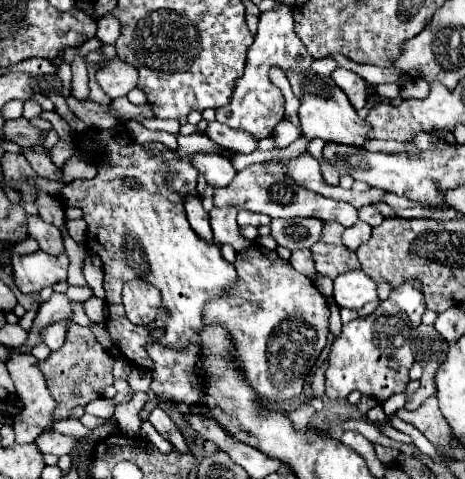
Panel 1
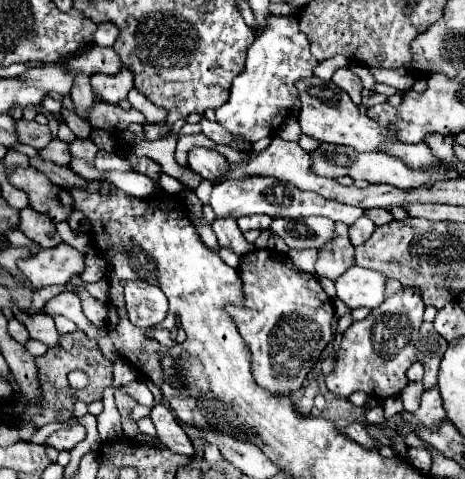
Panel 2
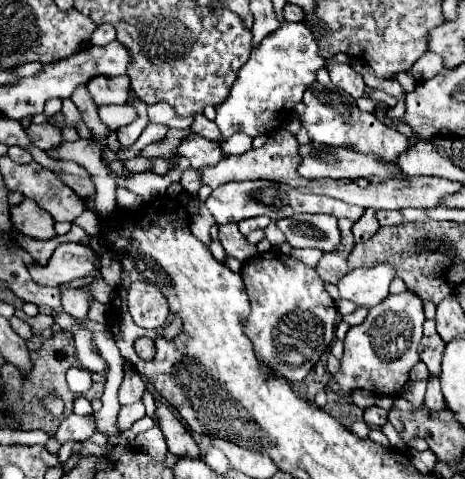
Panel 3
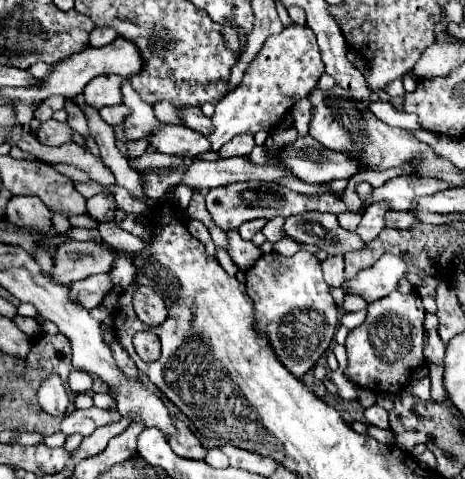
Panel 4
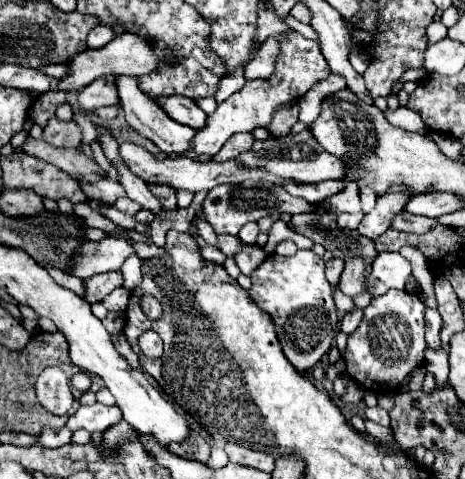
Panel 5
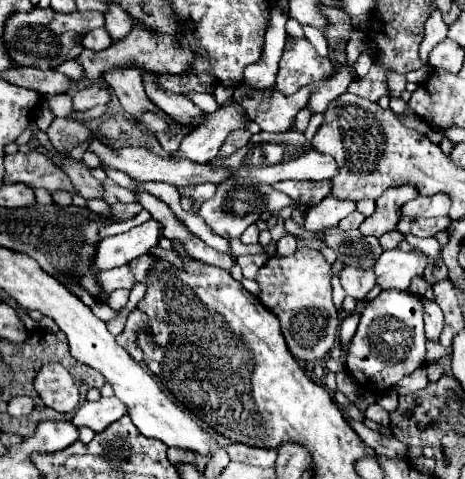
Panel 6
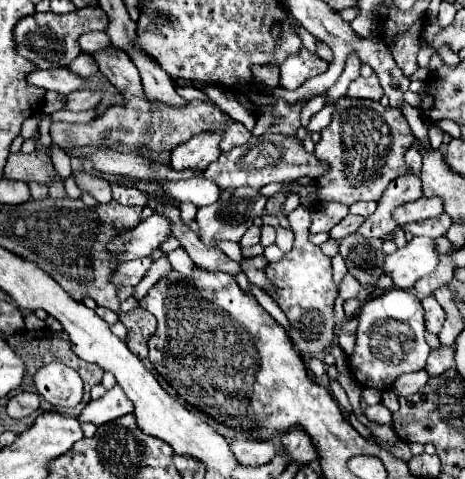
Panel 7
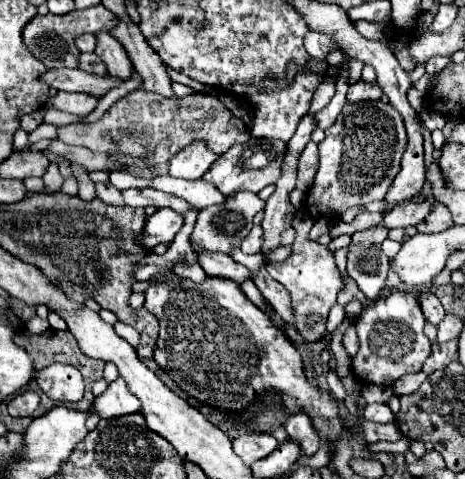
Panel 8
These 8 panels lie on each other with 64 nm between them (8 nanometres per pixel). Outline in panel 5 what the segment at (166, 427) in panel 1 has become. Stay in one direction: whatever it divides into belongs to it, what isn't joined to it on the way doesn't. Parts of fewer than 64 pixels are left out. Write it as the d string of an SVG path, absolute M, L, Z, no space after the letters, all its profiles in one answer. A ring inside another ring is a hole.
M192 432L192 436L188 436L182 442L174 442L168 444L170 452L174 452L180 458L188 458L188 460L198 460L198 462L206 462L210 458L210 446L208 442L198 434Z

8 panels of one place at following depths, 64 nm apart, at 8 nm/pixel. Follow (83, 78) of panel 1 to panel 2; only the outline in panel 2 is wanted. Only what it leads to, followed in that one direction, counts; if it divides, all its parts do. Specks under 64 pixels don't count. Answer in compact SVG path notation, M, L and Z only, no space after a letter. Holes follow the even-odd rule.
M78 74L74 78L70 96L72 96L72 102L76 106L76 114L82 116L82 118L86 118L88 108L94 104L94 92L92 92L92 86L90 86L90 76Z

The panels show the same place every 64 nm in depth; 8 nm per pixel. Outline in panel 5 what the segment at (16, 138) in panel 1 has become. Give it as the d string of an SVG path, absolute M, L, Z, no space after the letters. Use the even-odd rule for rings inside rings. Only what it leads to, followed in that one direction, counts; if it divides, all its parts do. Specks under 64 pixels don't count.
M56 116L50 118L48 124L44 126L42 138L56 148L76 148L82 140L80 128L74 122L62 122L56 120Z

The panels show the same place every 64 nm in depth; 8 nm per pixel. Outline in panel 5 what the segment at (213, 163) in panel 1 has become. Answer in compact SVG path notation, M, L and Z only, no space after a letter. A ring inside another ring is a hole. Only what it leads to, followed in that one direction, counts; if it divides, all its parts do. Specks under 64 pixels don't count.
M120 76L116 80L116 86L118 86L118 94L120 94L120 106L124 110L124 116L126 116L130 128L134 128L140 136L152 140L168 156L192 150L192 138L196 136L196 130L174 122L154 100L148 100L148 96L144 96L144 92L140 92L140 88L136 84L136 78Z

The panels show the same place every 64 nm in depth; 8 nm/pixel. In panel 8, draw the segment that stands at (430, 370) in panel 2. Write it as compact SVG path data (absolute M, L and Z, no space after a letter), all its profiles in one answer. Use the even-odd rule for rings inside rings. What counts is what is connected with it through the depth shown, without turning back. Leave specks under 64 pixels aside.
M422 292L422 294L418 296L418 300L420 300L420 306L422 306L422 310L424 310L426 320L432 322L434 326L438 326L440 320L444 318L444 314L446 314L444 308L442 308L442 304L440 304L440 300L438 300L438 296L432 294L432 292Z

